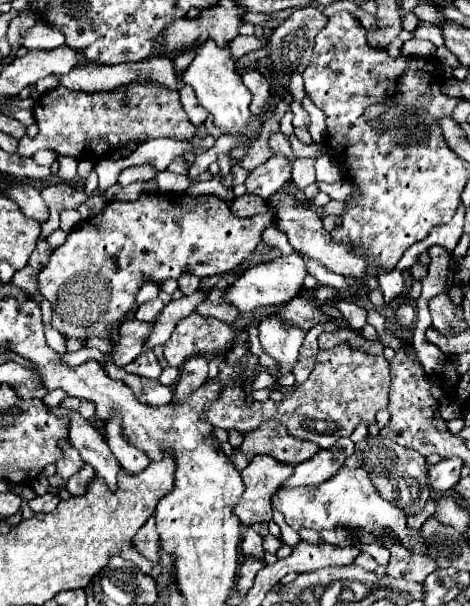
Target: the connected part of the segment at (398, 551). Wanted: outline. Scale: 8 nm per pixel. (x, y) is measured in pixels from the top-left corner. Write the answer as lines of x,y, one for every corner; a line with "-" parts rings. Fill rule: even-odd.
389,533
384,538
387,549
392,553
390,565
386,573
396,579
423,582
430,573
436,570
437,565
428,555
415,554
400,543
397,538

